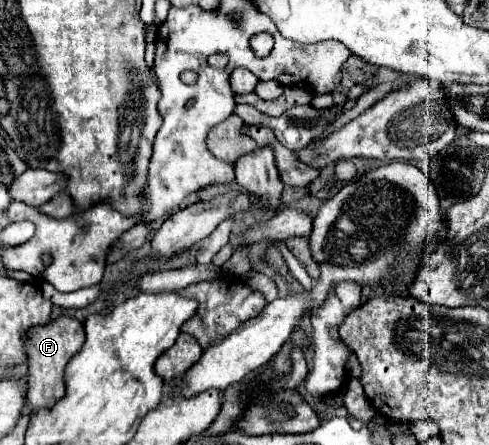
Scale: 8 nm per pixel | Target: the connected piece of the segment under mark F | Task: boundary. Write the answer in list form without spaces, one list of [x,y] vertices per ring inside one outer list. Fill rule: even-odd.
[[[60,317],[50,321],[42,327],[34,327],[28,335],[28,405],[32,411],[52,409],[56,401],[64,397],[66,383],[64,383],[64,369],[68,361],[82,349],[84,345],[84,325],[70,317]]]

